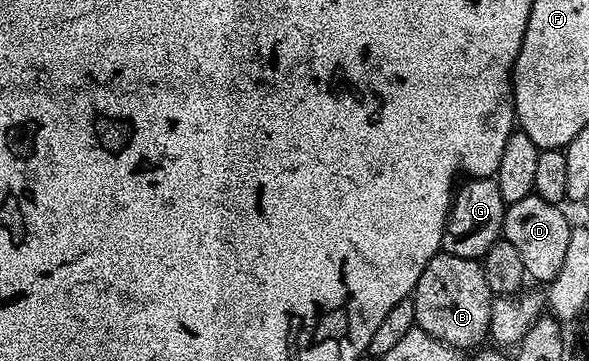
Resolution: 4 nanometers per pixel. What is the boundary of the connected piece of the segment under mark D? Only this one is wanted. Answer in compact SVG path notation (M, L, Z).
M530 195L519 199L505 210L504 240L511 243L519 251L523 259L526 278L542 283L553 281L563 267L563 259L567 259L567 243L571 232L571 224L565 218L560 204L552 205L547 199Z

